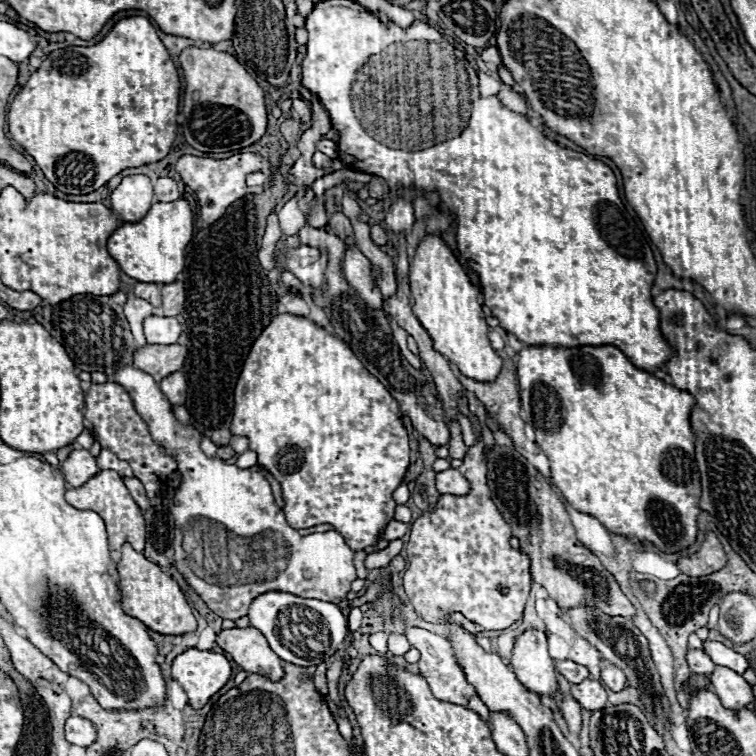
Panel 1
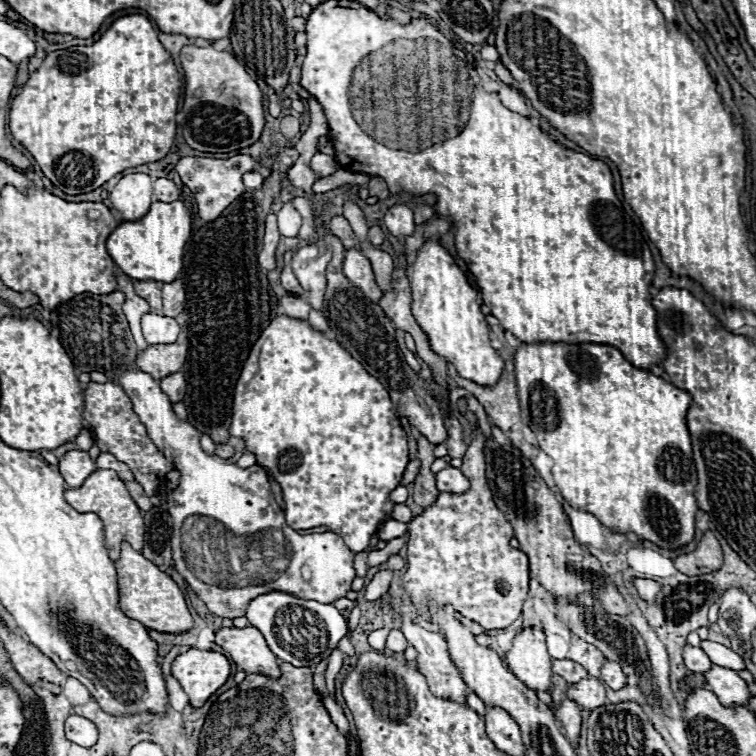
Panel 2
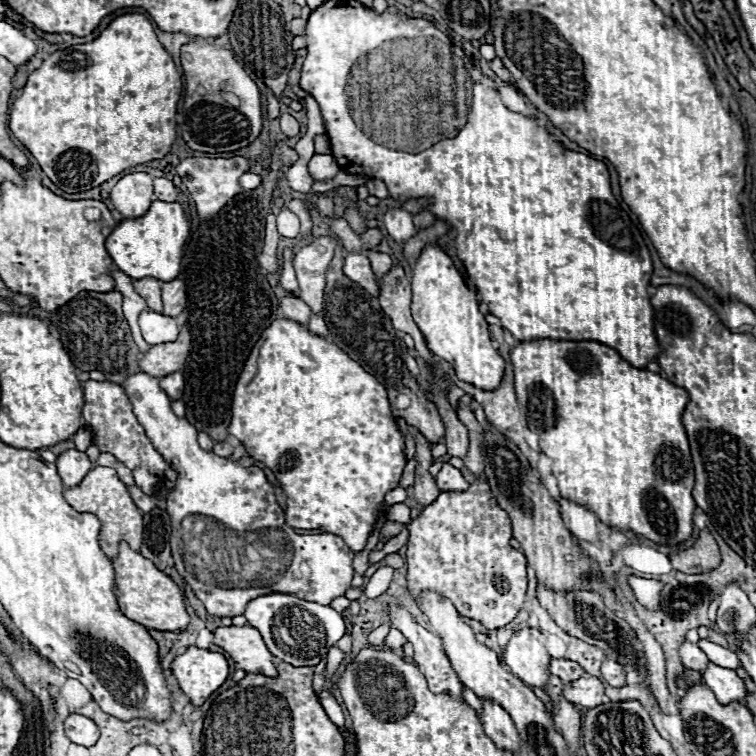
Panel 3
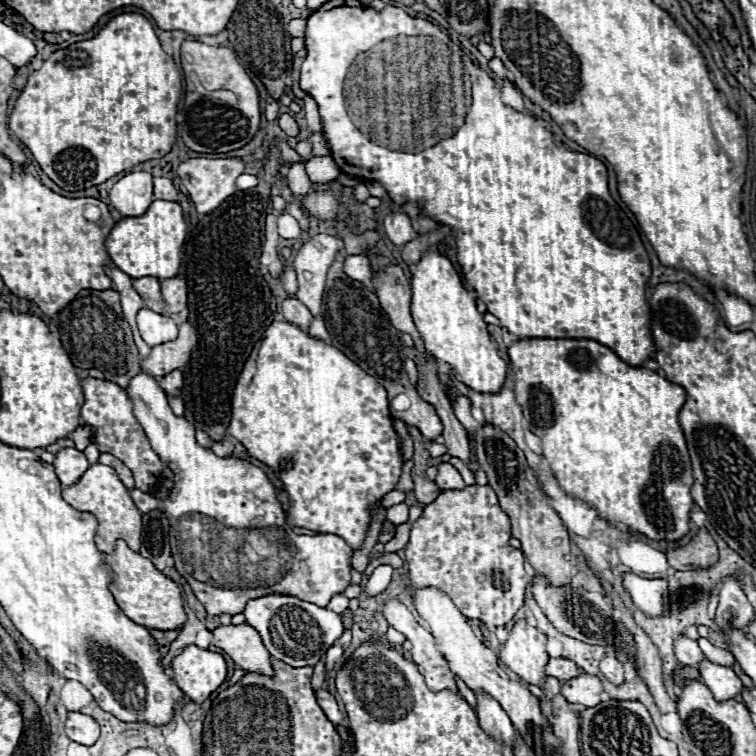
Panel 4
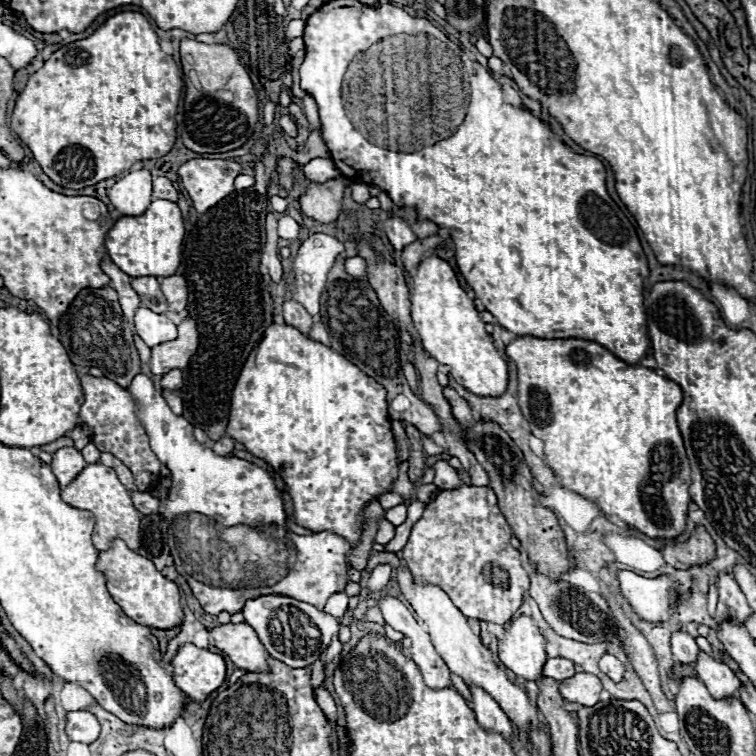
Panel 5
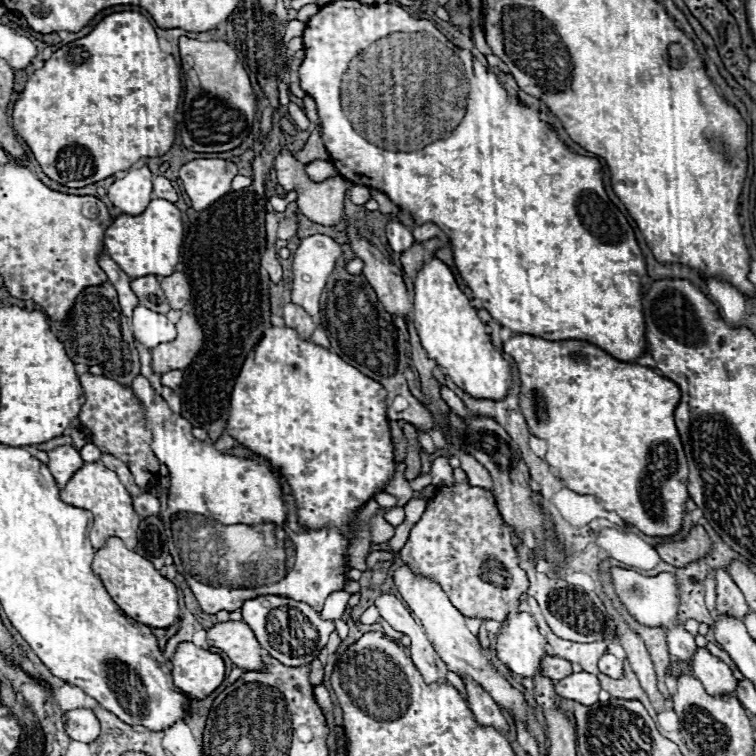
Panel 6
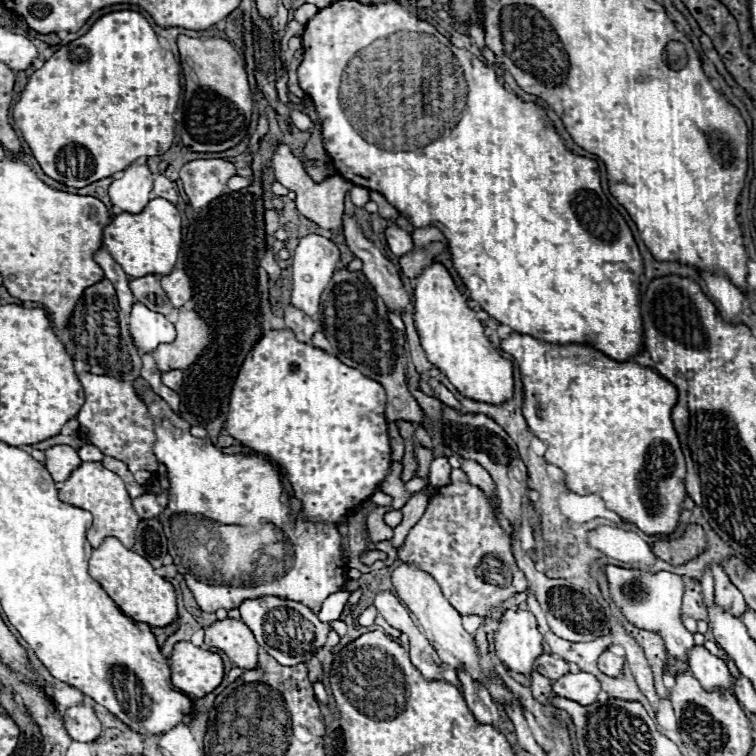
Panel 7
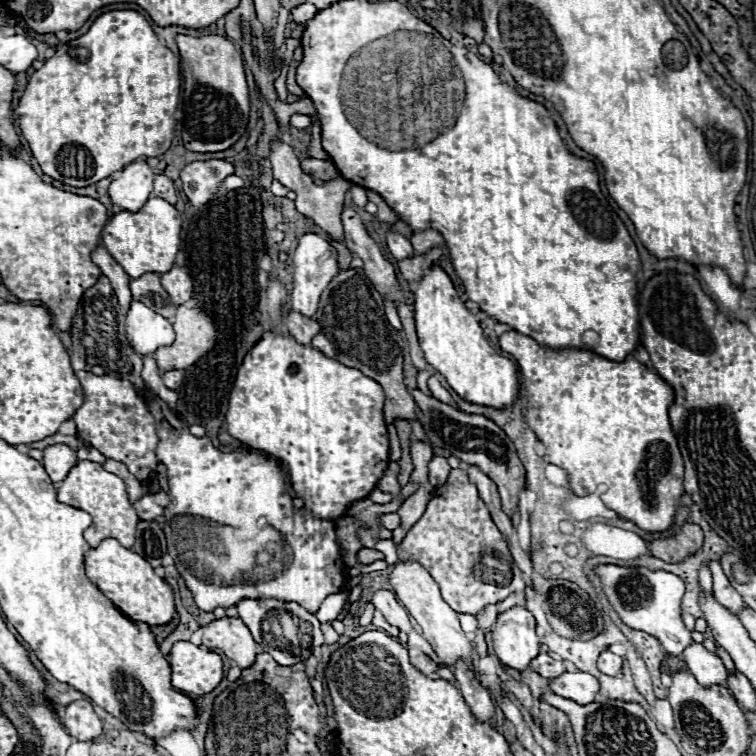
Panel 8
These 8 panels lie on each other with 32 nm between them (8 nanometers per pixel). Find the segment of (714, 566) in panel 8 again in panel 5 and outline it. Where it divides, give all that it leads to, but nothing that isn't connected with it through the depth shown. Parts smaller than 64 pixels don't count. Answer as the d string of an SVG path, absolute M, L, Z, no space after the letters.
M720 574L718 592L720 592L720 598L714 614L718 624L722 624L722 620L734 620L734 624L744 624L754 614L738 582L730 574Z

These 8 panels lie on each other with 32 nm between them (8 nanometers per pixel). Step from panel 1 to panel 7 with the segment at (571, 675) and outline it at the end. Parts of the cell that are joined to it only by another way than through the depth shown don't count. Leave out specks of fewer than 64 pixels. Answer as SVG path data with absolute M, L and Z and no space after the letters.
M542 654L542 656L536 660L536 670L538 670L542 676L550 678L550 680L558 680L558 676L564 676L566 672L570 672L566 660L556 660L556 658L552 658L550 654Z

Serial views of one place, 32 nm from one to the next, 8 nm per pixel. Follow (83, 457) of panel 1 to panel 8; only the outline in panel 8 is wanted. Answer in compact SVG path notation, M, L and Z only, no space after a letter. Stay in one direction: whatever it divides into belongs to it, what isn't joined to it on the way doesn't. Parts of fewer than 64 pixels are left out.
M54 444L44 450L42 464L54 482L62 482L68 476L70 468L74 468L74 464L78 464L78 458L76 458L76 452L72 448L68 448L66 444Z

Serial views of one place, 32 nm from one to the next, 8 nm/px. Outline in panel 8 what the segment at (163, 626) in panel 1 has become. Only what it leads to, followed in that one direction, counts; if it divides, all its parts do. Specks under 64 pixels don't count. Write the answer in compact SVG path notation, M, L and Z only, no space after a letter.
M106 538L100 546L92 548L86 556L86 574L88 578L110 598L128 618L136 622L146 622L150 626L164 626L176 616L174 592L160 576L154 574L154 568L136 552L124 548L118 540Z

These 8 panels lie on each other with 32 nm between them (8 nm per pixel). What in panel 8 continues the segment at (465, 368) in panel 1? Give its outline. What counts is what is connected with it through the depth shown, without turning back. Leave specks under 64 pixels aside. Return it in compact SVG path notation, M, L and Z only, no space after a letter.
M432 266L418 280L418 288L414 292L414 320L424 358L462 398L492 408L514 404L518 390L514 362L502 358L494 348L490 348L478 318L464 306L442 266Z

